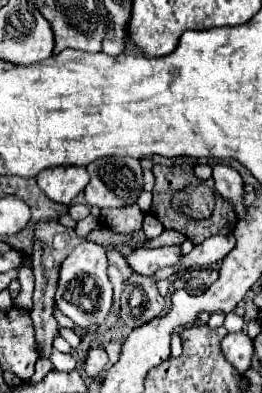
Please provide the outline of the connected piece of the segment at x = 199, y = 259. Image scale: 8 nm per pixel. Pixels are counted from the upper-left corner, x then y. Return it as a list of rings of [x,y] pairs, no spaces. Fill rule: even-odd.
[[[228,234],[228,236],[214,236],[214,238],[208,238],[204,240],[202,244],[194,246],[190,254],[186,254],[178,264],[174,266],[166,266],[162,270],[156,272],[156,280],[162,280],[162,278],[170,278],[172,274],[180,274],[182,270],[188,270],[188,268],[200,268],[200,266],[210,266],[214,262],[220,262],[222,258],[228,256],[228,252],[234,248],[234,236]]]

